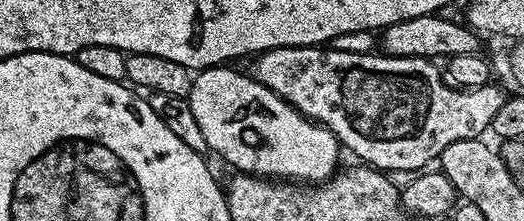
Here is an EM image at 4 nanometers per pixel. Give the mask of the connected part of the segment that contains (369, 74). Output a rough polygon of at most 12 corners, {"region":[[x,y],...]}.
{"region":[[273,47],[252,74],[379,171],[421,172],[508,98],[431,60]]}

